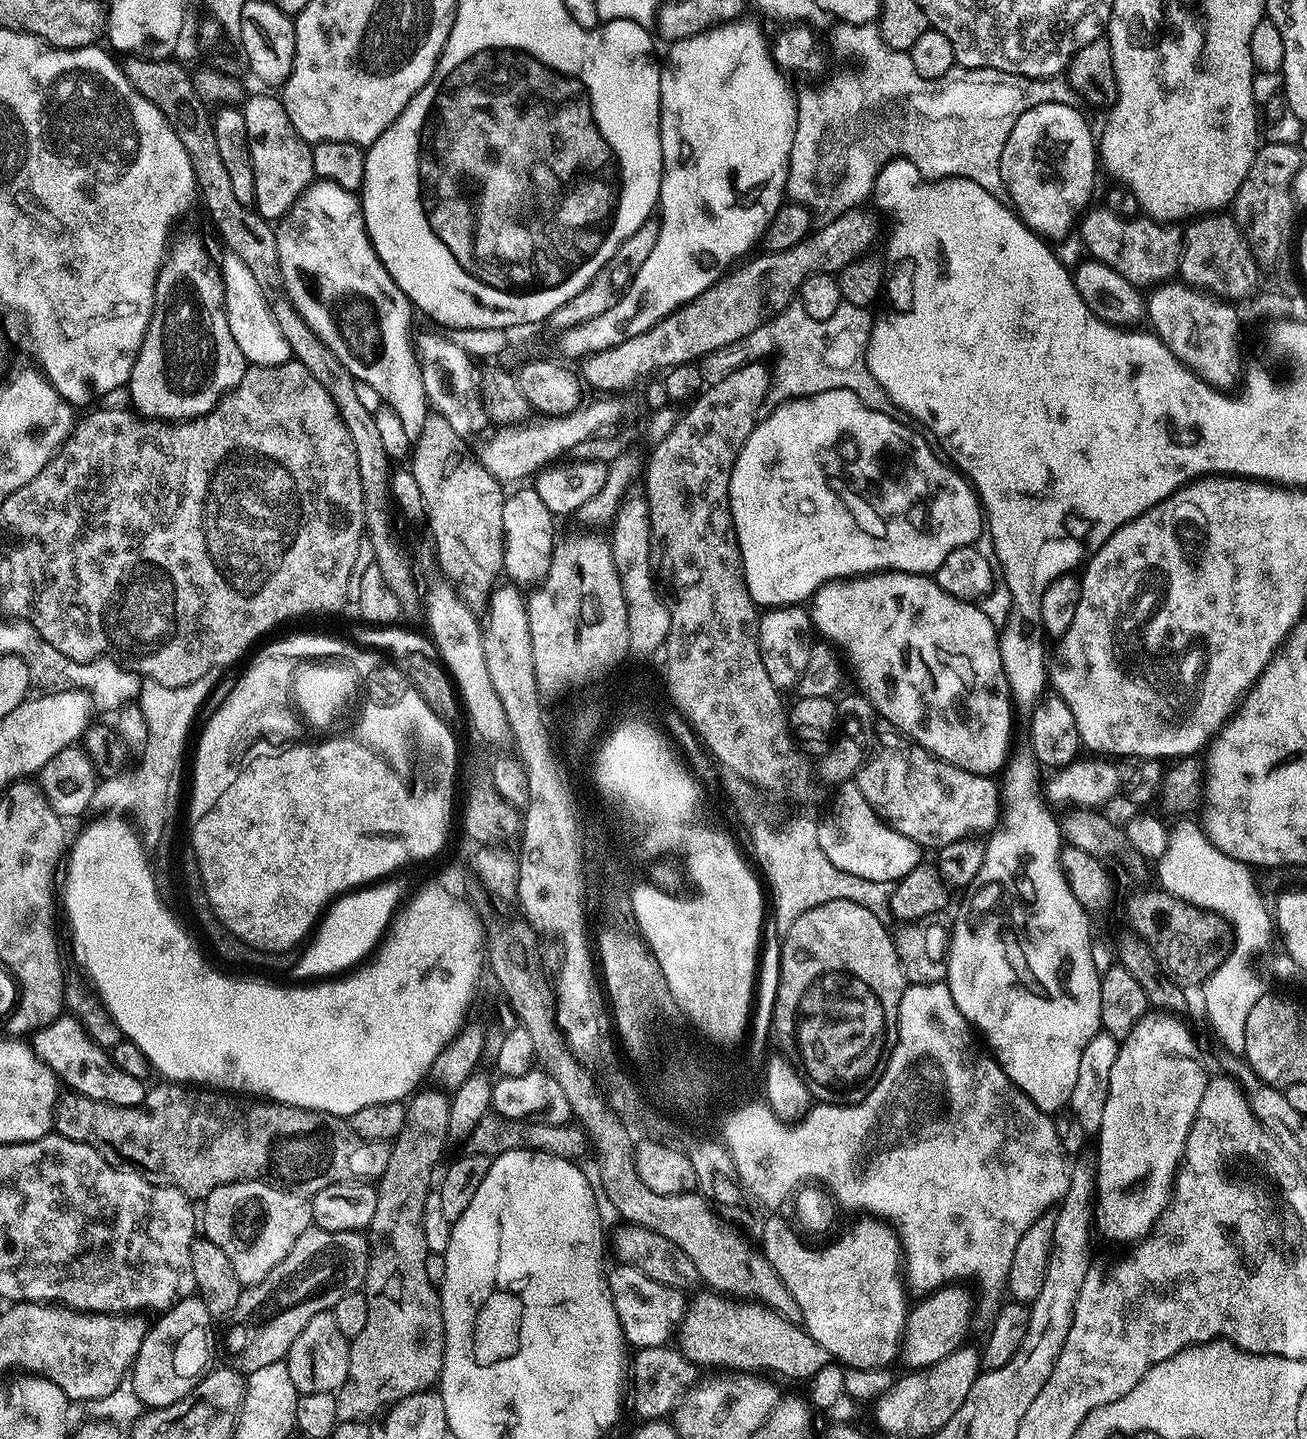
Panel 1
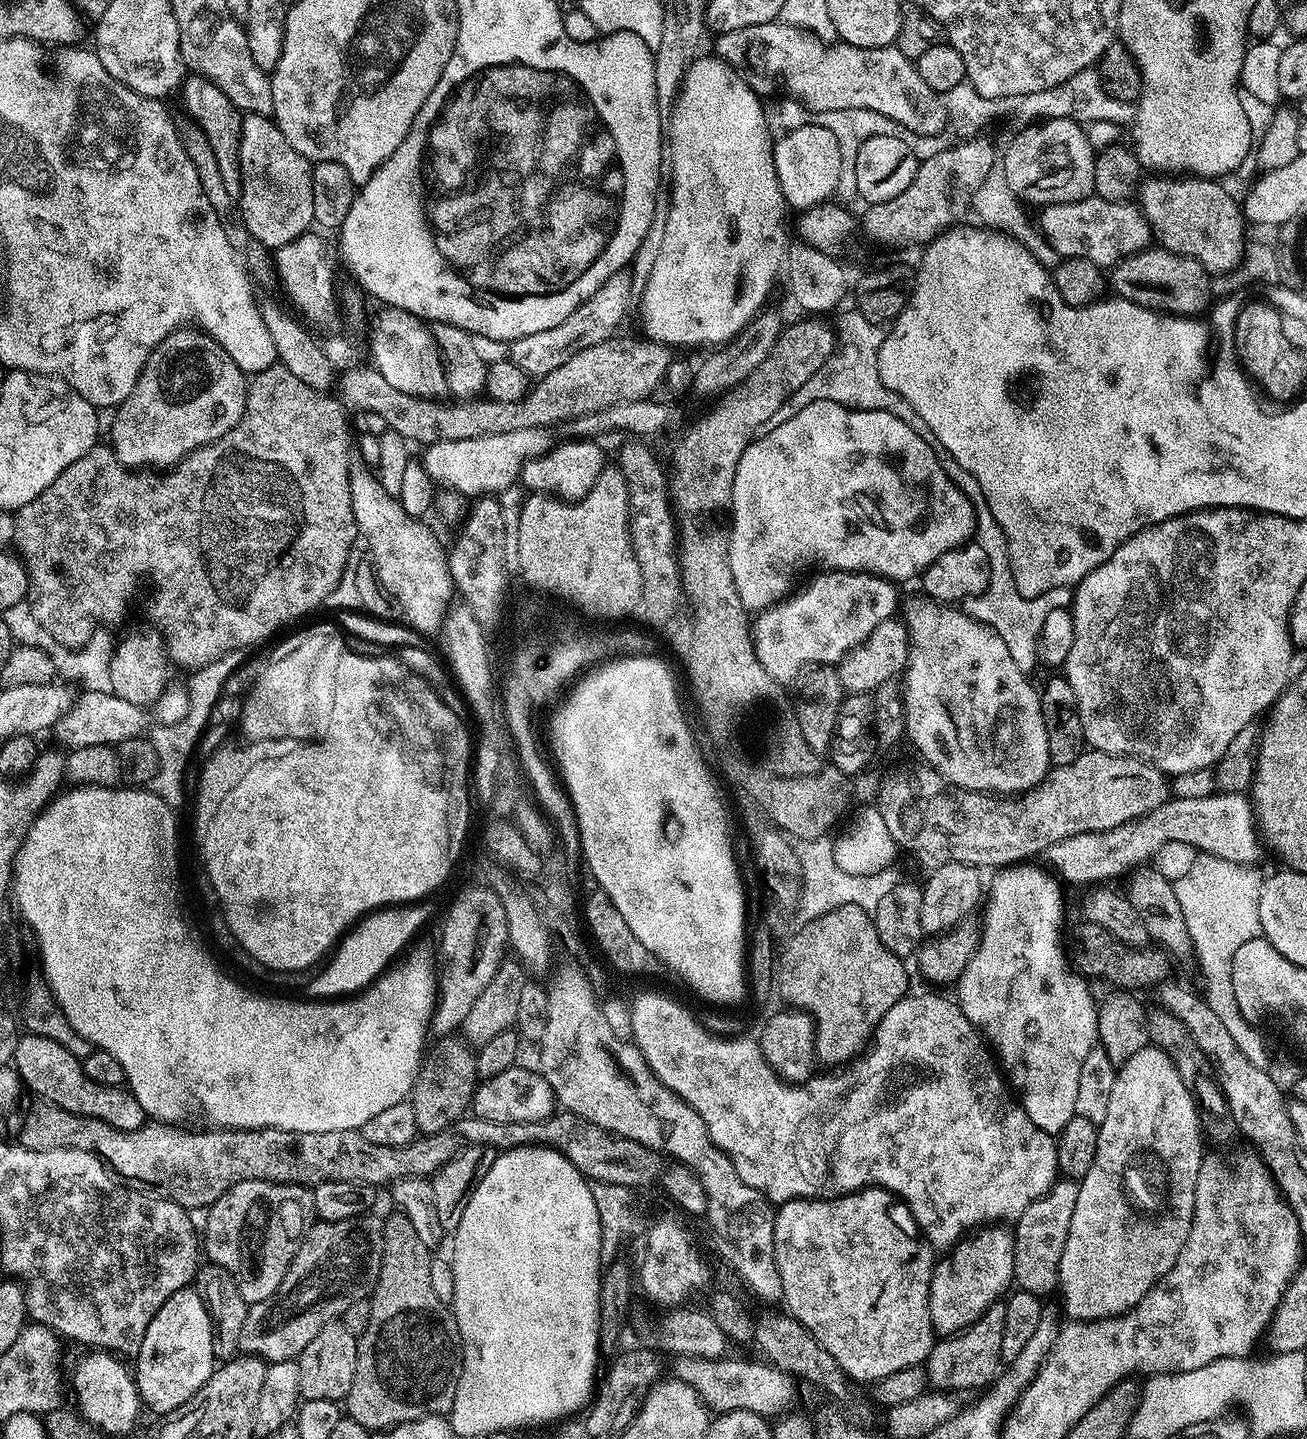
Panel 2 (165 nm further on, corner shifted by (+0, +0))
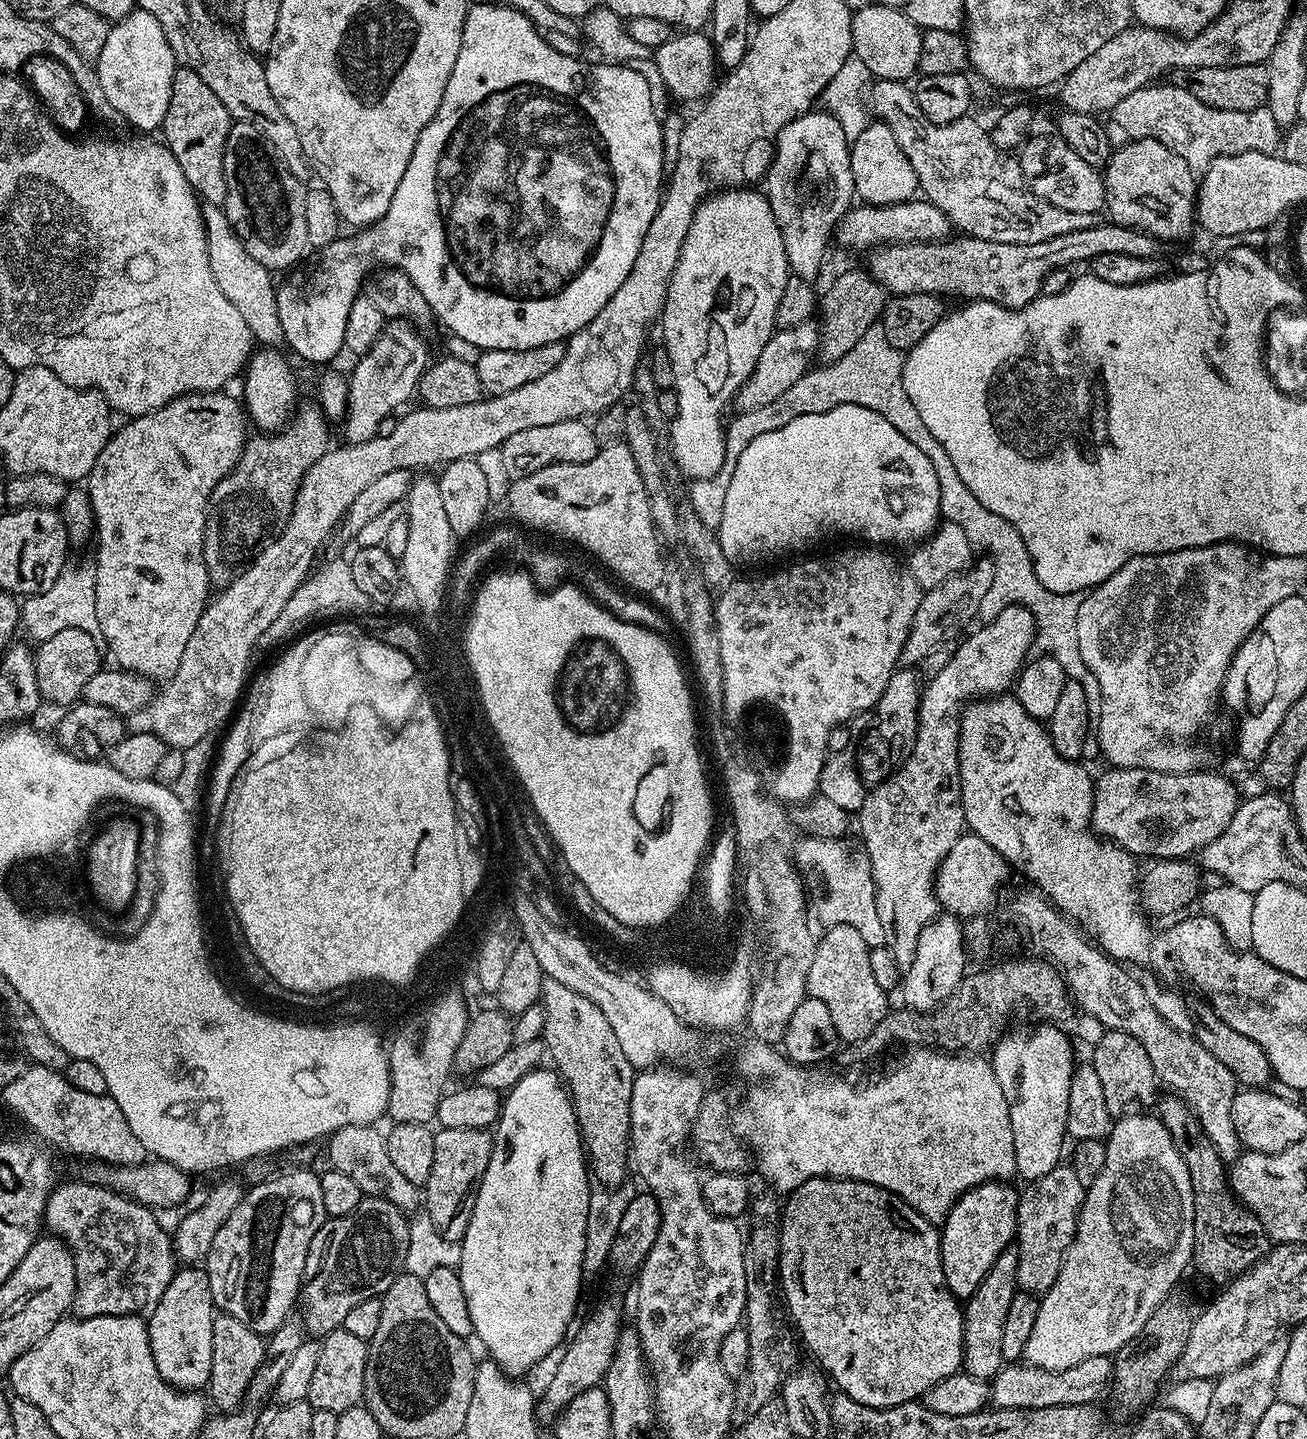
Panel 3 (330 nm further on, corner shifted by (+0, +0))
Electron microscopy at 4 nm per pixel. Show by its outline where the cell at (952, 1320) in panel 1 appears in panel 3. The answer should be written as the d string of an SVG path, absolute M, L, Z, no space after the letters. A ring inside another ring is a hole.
M988 1180L985 1184L974 1186L964 1192L954 1202L950 1214L944 1219L940 1228L940 1257L942 1258L942 1274L946 1278L946 1286L954 1293L956 1299L966 1302L982 1286L982 1278L986 1278L986 1270L994 1266L994 1258L1002 1254L1002 1250L1013 1243L1016 1234L1016 1208L1020 1205L1020 1192L1012 1189L1013 1185L998 1180Z

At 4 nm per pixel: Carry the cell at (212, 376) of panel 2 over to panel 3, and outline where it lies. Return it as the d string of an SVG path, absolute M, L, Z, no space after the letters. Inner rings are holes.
M223 391L188 392L185 396L175 396L171 402L163 404L158 410L131 417L124 429L112 433L108 437L102 454L98 454L98 462L94 462L94 466L86 477L88 501L92 504L94 545L96 544L94 610L98 614L99 639L102 641L107 655L109 652L117 660L113 661L123 671L135 672L137 676L145 676L147 680L153 682L167 682L174 678L174 670L178 670L178 662L182 662L182 653L186 650L186 642L190 642L190 634L194 634L194 626L198 626L198 618L202 618L210 599L206 533L210 528L212 492L218 486L218 482L222 482L222 478L230 475L232 467L238 462L240 451L243 450L246 443L246 435L244 436L246 413L238 403L237 397L235 400L232 396L224 395Z

